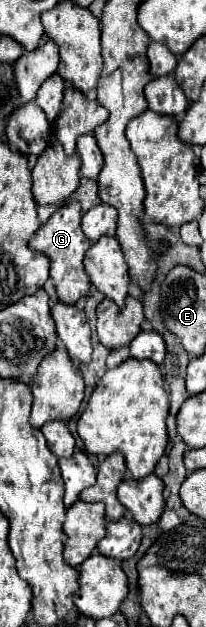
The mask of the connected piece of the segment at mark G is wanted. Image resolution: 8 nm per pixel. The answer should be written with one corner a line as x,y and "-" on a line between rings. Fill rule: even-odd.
66,202
60,206
60,210
56,214
50,216
50,220
46,224
40,226
36,236
30,240
30,248
34,252
48,256
48,260
50,260
50,278
54,280
56,296
58,296
60,304
76,304
82,296
88,296
90,286
92,286
90,276
84,268
84,254
90,248
90,240
84,236
82,228
80,228
80,220
82,220
80,206
76,202
74,204

